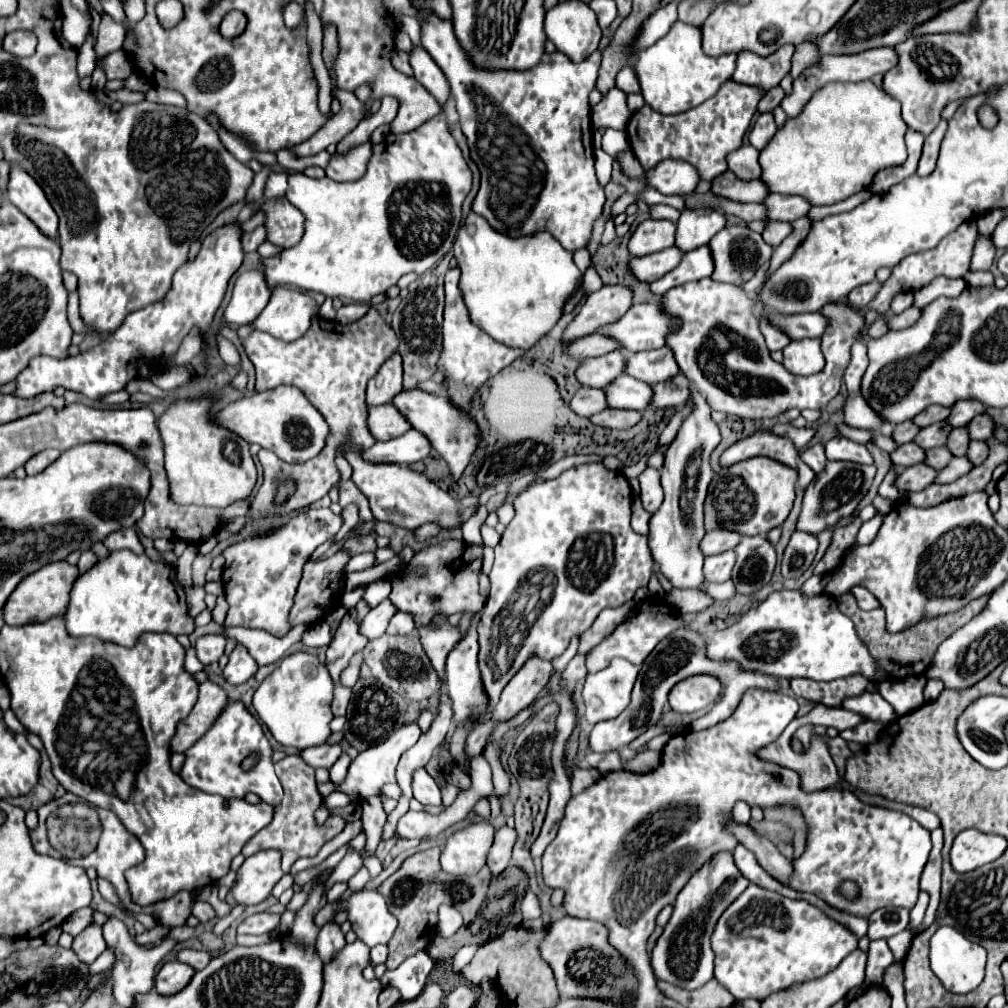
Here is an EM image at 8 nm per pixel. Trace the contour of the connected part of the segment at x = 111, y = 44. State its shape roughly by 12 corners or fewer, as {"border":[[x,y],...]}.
{"border":[[104,13],[94,46],[97,57],[122,48],[126,31]]}

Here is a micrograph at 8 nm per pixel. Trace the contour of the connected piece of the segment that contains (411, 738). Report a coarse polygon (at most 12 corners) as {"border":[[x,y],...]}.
{"border":[[418,722],[400,726],[390,738],[360,752],[340,786],[334,790],[352,802],[376,796],[396,782],[400,754],[420,738]]}

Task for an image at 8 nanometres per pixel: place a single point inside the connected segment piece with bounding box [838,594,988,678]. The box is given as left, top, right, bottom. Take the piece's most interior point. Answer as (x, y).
(910, 652)

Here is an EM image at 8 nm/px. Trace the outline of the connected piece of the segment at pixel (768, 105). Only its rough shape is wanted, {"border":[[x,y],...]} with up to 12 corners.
{"border":[[780,86],[770,88],[758,104],[758,112],[774,112],[784,98]]}

